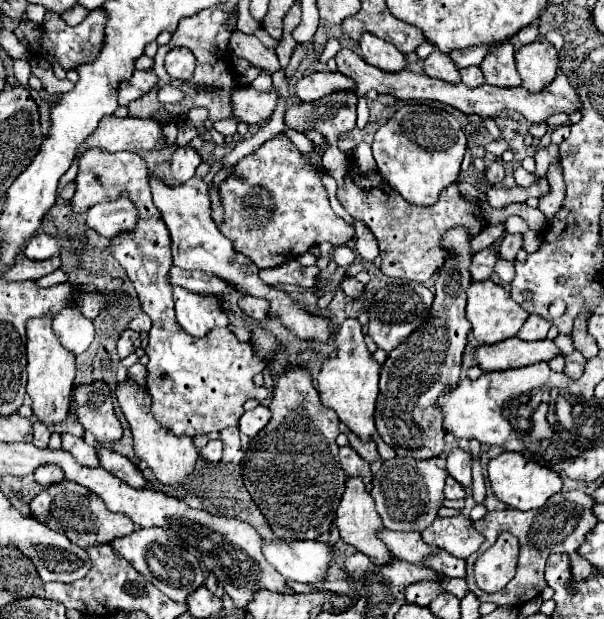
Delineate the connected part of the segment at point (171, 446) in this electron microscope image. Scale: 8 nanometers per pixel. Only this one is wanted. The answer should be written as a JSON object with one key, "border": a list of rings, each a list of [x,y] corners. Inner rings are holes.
{"border":[[[130,380],[118,382],[116,398],[118,398],[118,404],[120,404],[120,408],[122,408],[128,424],[130,424],[136,458],[146,462],[146,466],[154,472],[154,476],[160,482],[164,482],[166,486],[182,488],[182,484],[194,472],[194,466],[196,466],[196,460],[198,460],[198,450],[192,444],[192,438],[188,438],[188,436],[174,436],[172,432],[162,428],[154,420],[154,416],[150,412],[150,394],[144,388],[136,388],[134,382],[130,382]]]}

